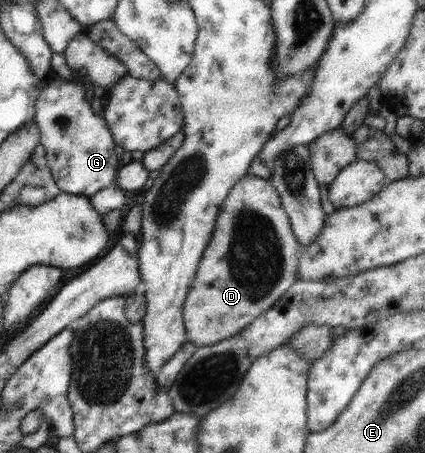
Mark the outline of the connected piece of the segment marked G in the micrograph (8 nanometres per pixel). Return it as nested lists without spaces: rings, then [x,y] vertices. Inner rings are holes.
[[[59,75],[46,85],[38,92],[33,121],[40,132],[47,167],[61,192],[86,197],[96,194],[115,183],[117,172],[123,166],[122,151],[115,145],[97,107],[100,91],[93,85],[85,90],[81,84]]]

